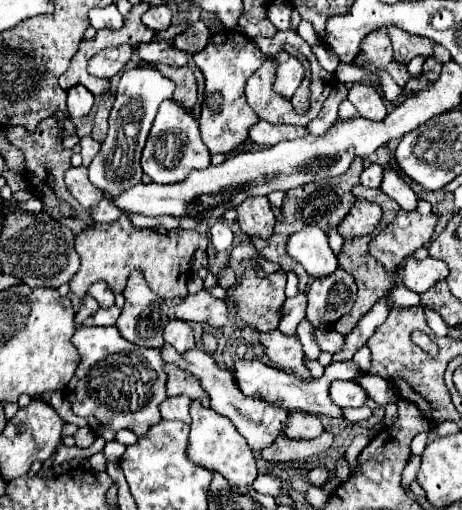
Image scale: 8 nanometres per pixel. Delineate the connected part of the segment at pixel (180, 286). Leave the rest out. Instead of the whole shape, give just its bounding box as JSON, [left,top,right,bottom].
[70,216,210,300]

